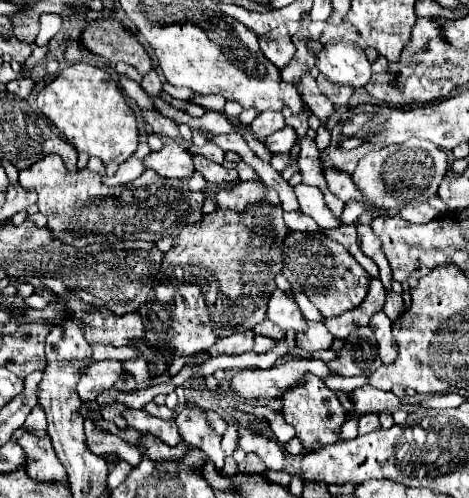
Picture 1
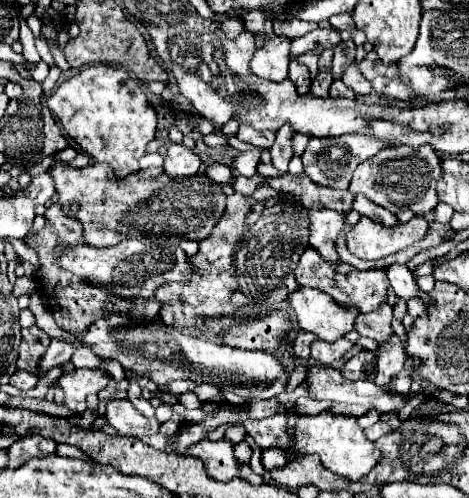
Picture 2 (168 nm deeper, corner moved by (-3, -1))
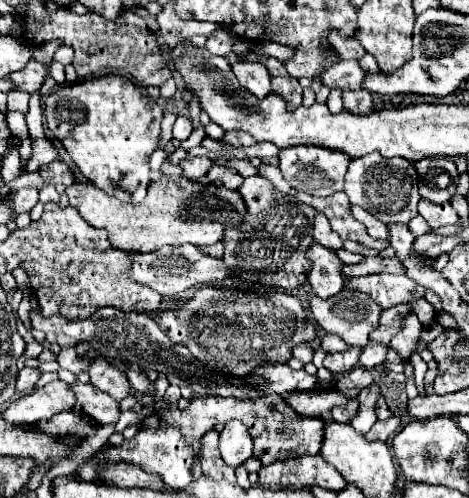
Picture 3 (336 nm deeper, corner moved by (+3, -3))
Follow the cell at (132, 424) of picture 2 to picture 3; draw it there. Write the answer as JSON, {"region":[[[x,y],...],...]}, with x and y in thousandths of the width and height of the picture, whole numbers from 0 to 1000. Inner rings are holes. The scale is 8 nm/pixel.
{"region":[[[158,767],[149,775],[149,783],[158,787],[162,807],[175,815],[175,827],[188,831],[192,839],[200,839],[213,855],[252,847],[252,839],[256,839],[252,807],[239,795],[230,795],[226,787],[200,779],[196,771],[175,771],[175,767]]]}

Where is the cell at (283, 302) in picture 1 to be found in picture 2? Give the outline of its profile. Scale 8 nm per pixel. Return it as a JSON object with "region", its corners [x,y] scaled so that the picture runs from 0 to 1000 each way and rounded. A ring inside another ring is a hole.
{"region":[[[635,578],[614,590],[614,618],[640,663],[665,667],[695,687],[712,687],[755,663],[763,635],[759,622],[721,614],[699,590],[670,578]]]}

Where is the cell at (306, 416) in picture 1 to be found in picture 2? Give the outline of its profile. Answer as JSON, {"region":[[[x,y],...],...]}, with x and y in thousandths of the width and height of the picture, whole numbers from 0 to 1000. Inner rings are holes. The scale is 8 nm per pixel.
{"region":[[[682,827],[674,835],[644,831],[631,839],[631,871],[627,871],[627,892],[631,892],[631,916],[657,916],[674,912],[682,916],[687,932],[716,948],[729,952],[746,964],[763,964],[785,952],[810,924],[810,904],[797,900],[797,892],[776,876],[772,859],[759,851],[755,835],[725,835],[712,827]]]}

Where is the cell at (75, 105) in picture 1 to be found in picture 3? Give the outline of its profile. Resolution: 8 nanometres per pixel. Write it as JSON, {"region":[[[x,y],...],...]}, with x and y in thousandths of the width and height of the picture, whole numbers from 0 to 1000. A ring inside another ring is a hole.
{"region":[[[256,149],[183,157],[149,173],[128,173],[115,189],[107,189],[94,209],[94,237],[102,261],[141,297],[145,313],[166,333],[179,357],[188,357],[200,373],[217,378],[222,386],[247,394],[256,406],[303,406],[303,398],[311,394],[311,378],[320,369],[316,317],[328,301],[341,297],[337,277],[345,245],[345,217],[324,197],[316,197],[307,177],[294,177]]]}

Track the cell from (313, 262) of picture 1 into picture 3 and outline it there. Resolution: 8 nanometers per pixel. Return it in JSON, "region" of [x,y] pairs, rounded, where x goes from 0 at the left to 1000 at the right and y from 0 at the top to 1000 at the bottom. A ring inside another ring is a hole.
{"region":[[[793,550],[772,558],[751,558],[738,574],[780,586],[814,618],[836,618],[853,606],[878,606],[908,590],[904,574],[891,574],[866,550]]]}

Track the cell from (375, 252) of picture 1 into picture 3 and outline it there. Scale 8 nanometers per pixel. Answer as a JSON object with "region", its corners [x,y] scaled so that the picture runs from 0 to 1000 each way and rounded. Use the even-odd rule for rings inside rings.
{"region":[[[866,631],[861,635],[861,659],[849,667],[844,679],[832,683],[832,699],[844,703],[861,727],[870,727],[874,723],[874,711],[891,695],[896,667],[900,667],[900,651],[891,647],[887,631]]]}

